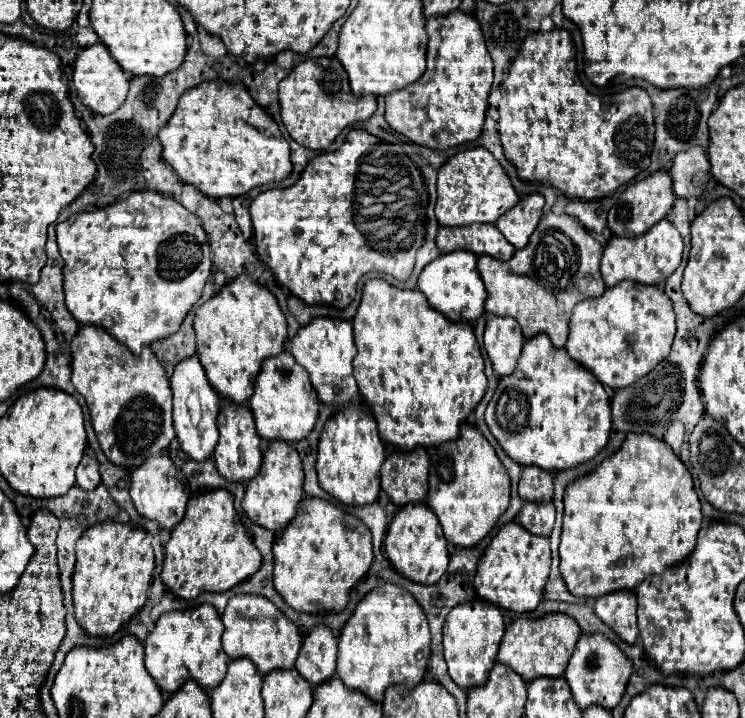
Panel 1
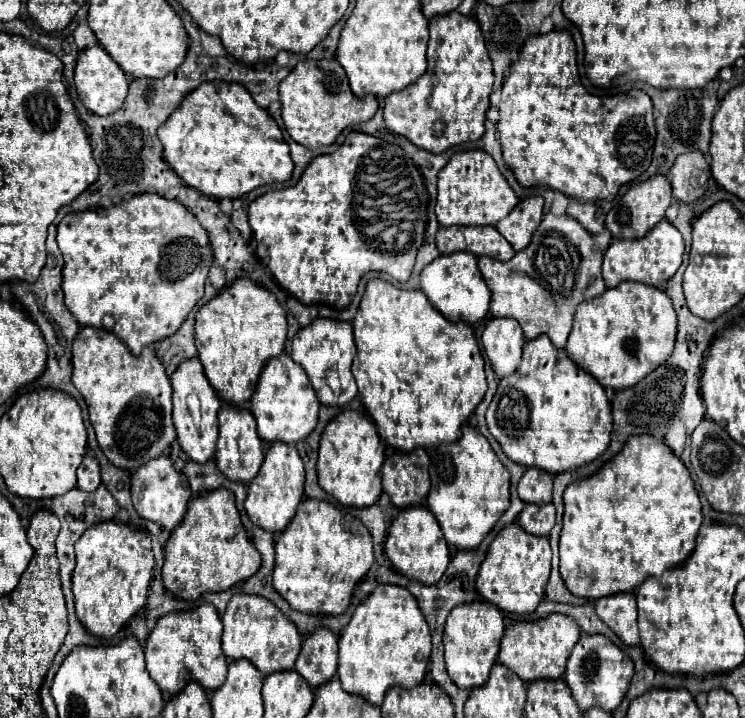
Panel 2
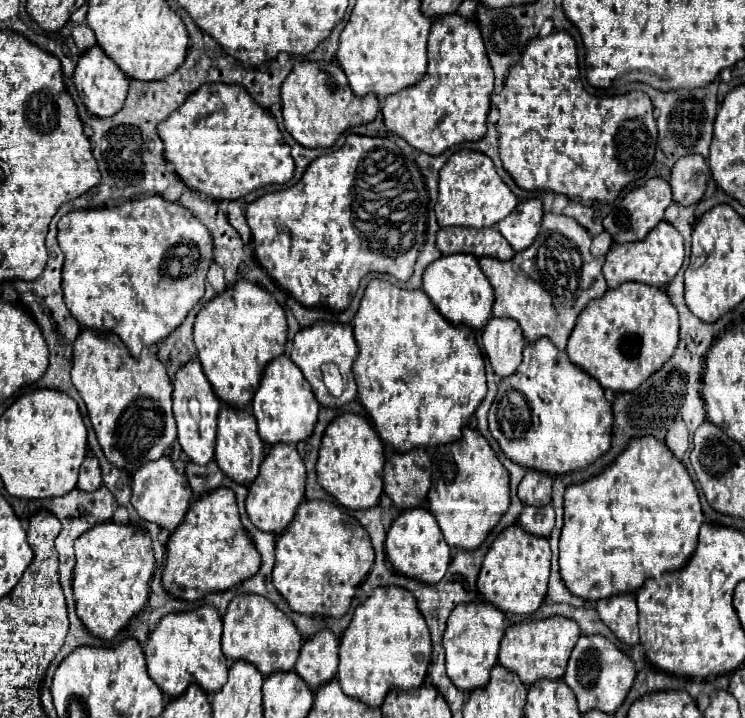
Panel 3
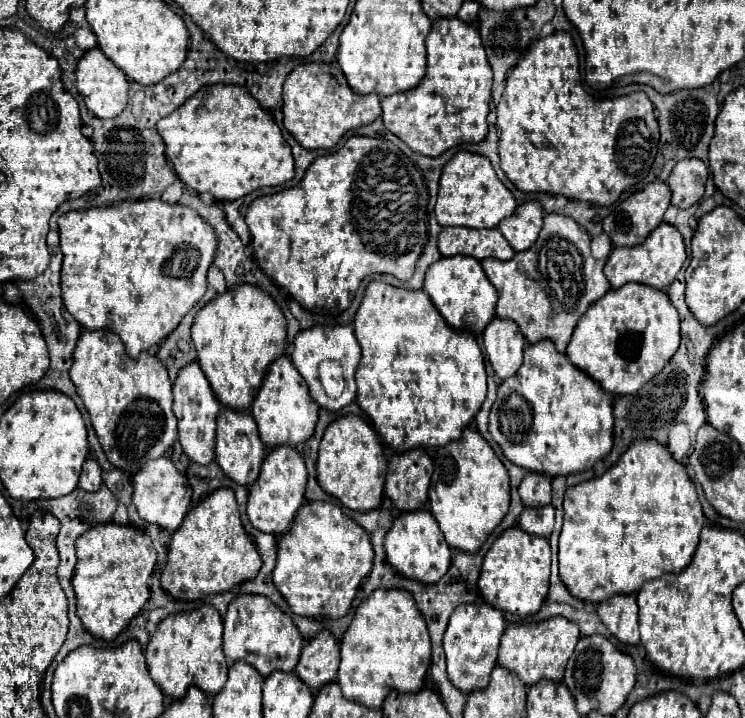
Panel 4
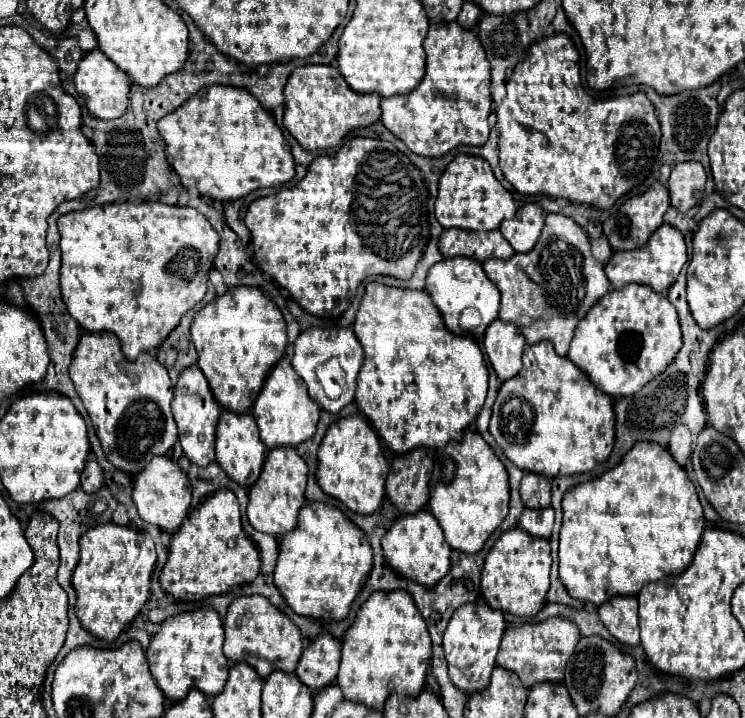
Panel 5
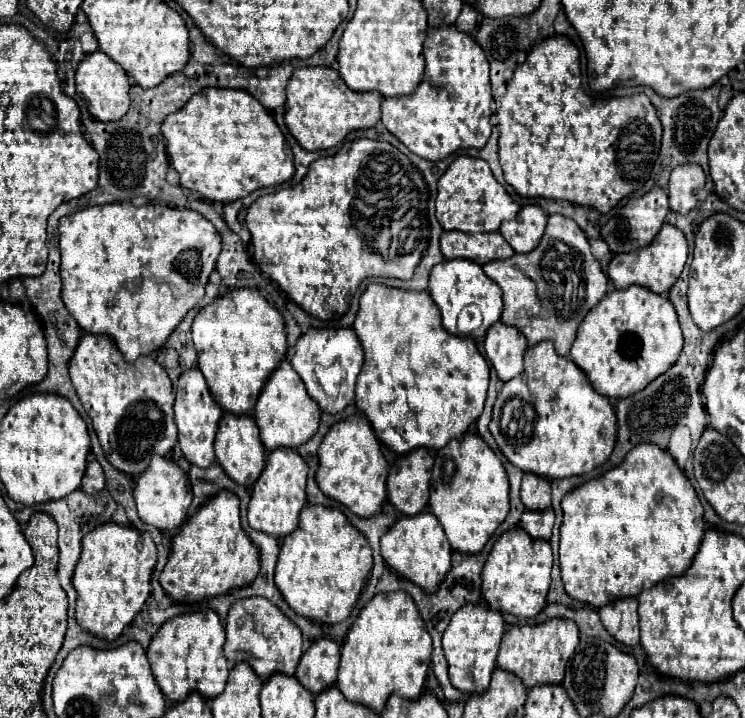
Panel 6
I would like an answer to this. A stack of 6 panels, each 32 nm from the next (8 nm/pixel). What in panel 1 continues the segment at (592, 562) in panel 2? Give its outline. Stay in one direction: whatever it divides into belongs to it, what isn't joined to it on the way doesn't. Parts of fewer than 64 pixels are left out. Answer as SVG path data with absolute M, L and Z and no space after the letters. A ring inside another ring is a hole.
M628 434L622 448L592 474L574 480L564 492L564 524L560 540L560 574L574 596L598 598L618 590L634 590L646 576L684 562L702 526L702 510L688 468L674 450L654 436Z

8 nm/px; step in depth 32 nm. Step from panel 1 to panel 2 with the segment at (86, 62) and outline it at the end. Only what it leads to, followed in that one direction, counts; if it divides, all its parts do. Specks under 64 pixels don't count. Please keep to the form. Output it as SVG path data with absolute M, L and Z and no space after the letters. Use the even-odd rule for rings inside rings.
M100 44L86 48L80 52L78 62L76 62L76 70L74 70L74 84L78 90L78 96L82 100L82 104L92 110L98 116L110 116L116 110L122 108L126 92L128 92L128 82L130 78L120 70L120 66L104 52L104 48L100 48Z

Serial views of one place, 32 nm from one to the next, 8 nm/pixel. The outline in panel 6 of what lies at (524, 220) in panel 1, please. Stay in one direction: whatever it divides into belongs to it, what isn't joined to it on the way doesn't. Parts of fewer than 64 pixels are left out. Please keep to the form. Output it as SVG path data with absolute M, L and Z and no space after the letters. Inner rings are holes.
M524 206L514 220L508 220L500 226L500 234L506 234L506 242L516 250L516 252L530 252L534 250L544 234L548 216L546 212L536 206Z

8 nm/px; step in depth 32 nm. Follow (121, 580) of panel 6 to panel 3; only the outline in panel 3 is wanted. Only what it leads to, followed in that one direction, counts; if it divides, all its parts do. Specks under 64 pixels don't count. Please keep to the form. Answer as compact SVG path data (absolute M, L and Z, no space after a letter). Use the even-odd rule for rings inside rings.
M104 522L84 532L76 544L76 566L74 566L74 598L76 614L82 624L98 638L112 640L132 616L136 616L148 596L150 578L154 572L154 550L150 534L132 524Z

